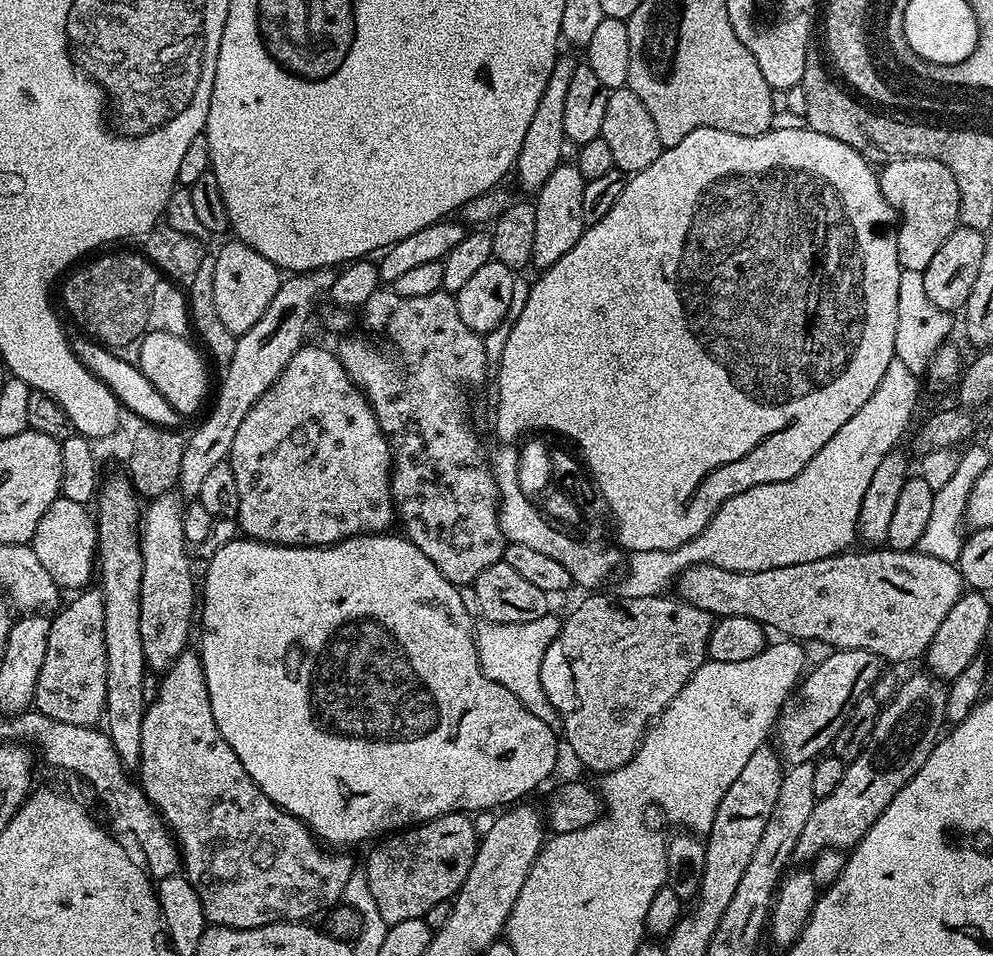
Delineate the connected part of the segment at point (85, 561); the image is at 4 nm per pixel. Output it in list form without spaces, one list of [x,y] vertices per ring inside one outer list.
[[[62,495],[57,496],[56,501],[50,506],[50,510],[46,510],[46,514],[42,514],[42,522],[38,522],[38,530],[30,541],[30,546],[34,550],[34,554],[38,554],[38,562],[42,562],[42,566],[46,566],[46,571],[49,572],[50,578],[54,578],[54,582],[60,589],[76,588],[72,590],[80,590],[87,585],[84,583],[91,576],[93,579],[94,565],[98,560],[96,522],[93,513],[85,505],[78,502],[70,502],[70,498]]]

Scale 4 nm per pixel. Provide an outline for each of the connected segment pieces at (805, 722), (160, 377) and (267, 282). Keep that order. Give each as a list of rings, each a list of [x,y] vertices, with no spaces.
[[[841,648],[829,653],[813,672],[811,669],[803,677],[798,691],[791,698],[785,699],[783,710],[778,713],[774,740],[776,736],[780,743],[779,755],[789,765],[807,764],[827,753],[844,725],[846,709],[861,696],[871,693],[876,680],[886,668],[885,661],[878,654],[870,654],[870,650]]]
[[[151,332],[146,334],[138,345],[140,371],[153,383],[155,390],[158,390],[170,406],[184,418],[188,418],[191,412],[198,411],[208,396],[208,372],[204,369],[205,357],[201,349],[195,343],[192,345],[190,341],[191,339],[175,336],[169,332]]]
[[[229,239],[229,244],[220,248],[220,253],[214,256],[214,307],[218,309],[218,318],[226,326],[226,330],[237,334],[250,330],[270,302],[274,302],[274,294],[278,294],[282,279],[281,269],[274,262],[262,258],[258,250],[246,246],[241,240]]]

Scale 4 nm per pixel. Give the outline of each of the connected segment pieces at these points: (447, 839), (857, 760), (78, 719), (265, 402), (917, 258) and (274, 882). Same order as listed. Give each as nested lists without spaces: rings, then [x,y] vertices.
[[[447,812],[433,820],[397,830],[375,845],[377,848],[368,856],[368,892],[372,895],[372,904],[376,907],[377,914],[385,920],[385,925],[407,922],[410,918],[425,919],[428,911],[433,906],[438,906],[438,902],[446,902],[455,897],[462,882],[466,882],[466,874],[470,874],[470,866],[476,857],[478,831],[472,825],[472,820],[471,815],[462,812]]]
[[[924,670],[897,687],[892,700],[881,707],[868,743],[853,760],[847,761],[842,782],[838,782],[838,786],[834,786],[834,790],[830,790],[826,798],[817,800],[814,810],[810,810],[810,818],[802,830],[802,838],[798,838],[795,851],[797,857],[801,856],[806,862],[812,862],[820,852],[828,848],[851,850],[856,847],[856,843],[866,834],[866,830],[870,830],[870,826],[878,822],[882,810],[890,806],[894,794],[898,794],[898,790],[902,790],[902,786],[906,786],[906,782],[910,782],[910,778],[918,774],[918,770],[932,753],[932,747],[942,735],[940,727],[946,724],[947,696],[948,688],[937,677]]]
[[[88,591],[73,595],[76,597],[69,604],[67,601],[51,617],[46,658],[42,658],[42,670],[38,670],[34,701],[35,711],[46,714],[46,718],[74,726],[99,725],[106,702],[108,667],[104,637],[104,599],[100,591]]]
[[[312,342],[305,343],[298,349],[294,358],[282,370],[282,374],[258,398],[258,402],[242,418],[242,426],[238,426],[238,434],[234,434],[234,446],[230,463],[234,470],[234,479],[238,481],[238,525],[245,537],[253,540],[265,540],[267,544],[289,544],[290,546],[302,546],[303,548],[320,548],[324,544],[336,544],[339,540],[349,540],[351,536],[371,536],[384,534],[397,519],[398,513],[394,503],[394,457],[392,447],[384,437],[384,431],[380,429],[380,423],[376,412],[372,409],[372,403],[364,395],[359,384],[353,380],[352,375],[342,366],[339,355],[328,348],[319,348]]]
[[[901,156],[887,161],[879,173],[880,187],[884,189],[889,204],[898,213],[900,229],[894,232],[900,267],[903,270],[924,272],[930,266],[930,258],[938,254],[938,246],[950,238],[950,234],[961,223],[960,183],[942,162],[921,156]]]
[[[185,650],[163,676],[164,681],[142,718],[138,783],[176,837],[183,871],[201,899],[207,923],[222,928],[257,928],[277,922],[304,922],[315,912],[323,913],[339,905],[340,895],[352,880],[351,858],[344,856],[348,854],[333,854],[322,846],[308,825],[276,805],[249,778],[214,722],[199,655]]]

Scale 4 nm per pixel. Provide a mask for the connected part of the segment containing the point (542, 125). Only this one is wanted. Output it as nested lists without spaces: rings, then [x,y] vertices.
[[[561,55],[557,59],[554,70],[550,74],[550,82],[546,82],[546,90],[542,92],[542,98],[538,100],[538,110],[534,110],[534,118],[530,121],[530,127],[526,129],[526,138],[522,142],[522,150],[516,159],[514,176],[520,179],[520,184],[530,194],[536,194],[543,187],[550,174],[565,159],[564,144],[564,119],[566,118],[566,94],[570,87],[570,78],[574,78],[574,70],[577,61]]]

